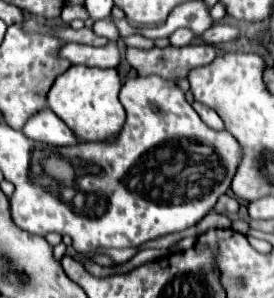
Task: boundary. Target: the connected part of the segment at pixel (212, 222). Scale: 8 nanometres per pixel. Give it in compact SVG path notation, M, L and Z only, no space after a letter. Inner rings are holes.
M210 211L210 213L196 225L196 237L204 235L204 233L210 231L210 229L230 229L230 227L232 227L232 221L230 221L228 215Z

